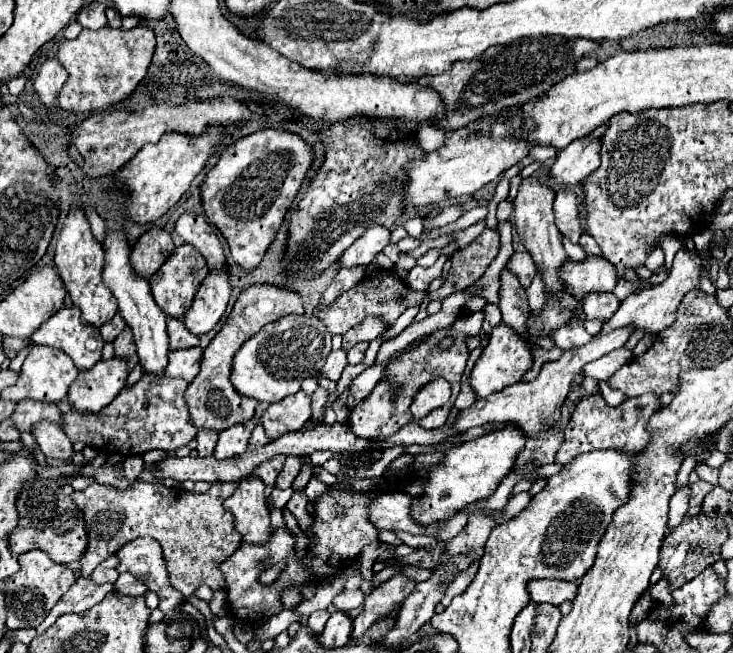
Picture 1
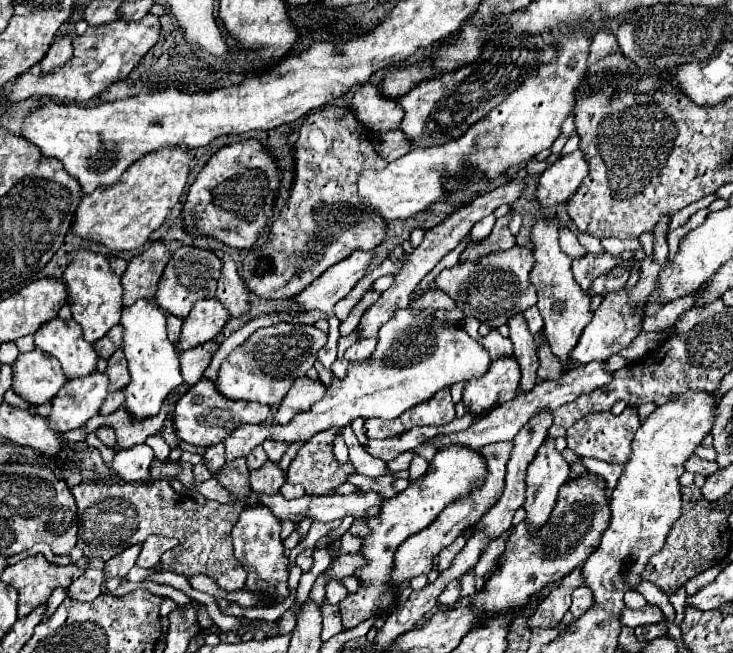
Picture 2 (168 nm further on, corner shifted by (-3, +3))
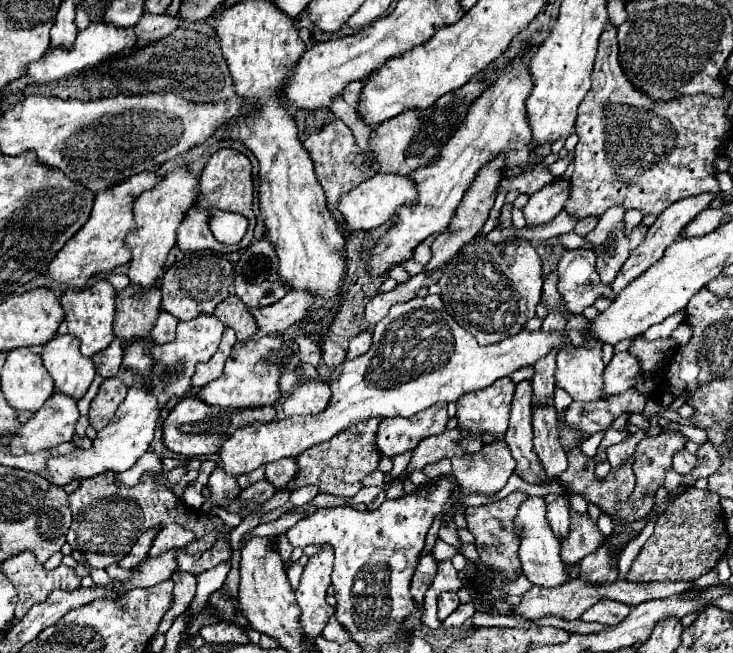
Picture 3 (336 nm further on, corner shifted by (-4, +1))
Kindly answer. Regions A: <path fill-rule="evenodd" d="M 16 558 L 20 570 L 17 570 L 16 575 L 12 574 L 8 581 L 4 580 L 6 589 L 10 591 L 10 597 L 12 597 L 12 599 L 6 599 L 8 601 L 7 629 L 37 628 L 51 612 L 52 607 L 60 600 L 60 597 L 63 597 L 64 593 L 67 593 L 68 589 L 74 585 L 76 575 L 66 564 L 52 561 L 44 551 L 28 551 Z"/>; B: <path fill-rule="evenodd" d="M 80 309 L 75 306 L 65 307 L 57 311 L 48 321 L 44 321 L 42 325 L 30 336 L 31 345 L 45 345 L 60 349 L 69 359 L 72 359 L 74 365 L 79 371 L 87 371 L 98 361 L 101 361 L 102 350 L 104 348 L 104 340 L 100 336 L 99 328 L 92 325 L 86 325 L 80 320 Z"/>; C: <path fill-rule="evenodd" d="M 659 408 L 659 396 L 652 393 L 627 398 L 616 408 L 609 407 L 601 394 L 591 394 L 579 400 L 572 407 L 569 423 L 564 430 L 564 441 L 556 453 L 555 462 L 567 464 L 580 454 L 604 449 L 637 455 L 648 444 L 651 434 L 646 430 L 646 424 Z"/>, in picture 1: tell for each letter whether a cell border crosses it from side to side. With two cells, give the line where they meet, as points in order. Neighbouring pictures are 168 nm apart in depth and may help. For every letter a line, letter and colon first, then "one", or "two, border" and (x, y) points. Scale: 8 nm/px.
A: one
B: one
C: one

